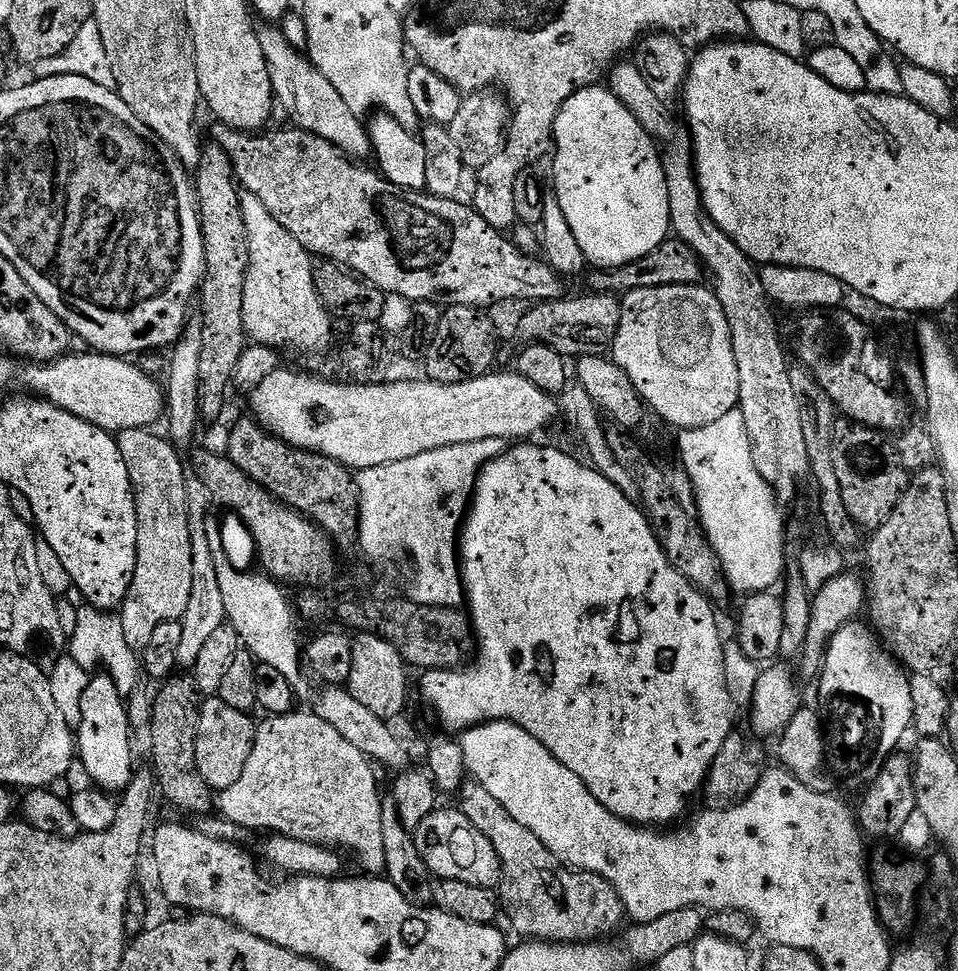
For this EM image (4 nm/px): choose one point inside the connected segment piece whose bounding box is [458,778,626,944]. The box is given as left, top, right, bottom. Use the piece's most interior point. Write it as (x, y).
(545, 899)

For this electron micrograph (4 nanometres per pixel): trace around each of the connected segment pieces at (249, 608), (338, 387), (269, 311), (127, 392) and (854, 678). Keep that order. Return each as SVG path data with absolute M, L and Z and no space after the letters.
M216 518L206 522L206 534L210 538L210 554L214 557L214 567L218 569L218 583L222 590L222 602L226 602L227 623L238 634L241 645L256 657L259 663L274 666L290 682L297 697L304 698L312 692L312 684L304 677L305 665L302 663L302 644L296 637L296 624L292 621L294 608L284 597L285 590L276 580L267 575L255 576L252 572L239 572L228 557L228 544L220 533Z
M277 367L251 389L251 415L261 428L276 439L307 452L322 454L349 470L386 466L390 462L402 462L402 458L414 458L414 454L426 454L426 450L481 441L482 438L524 442L535 437L532 436L535 432L542 431L558 415L557 401L553 397L538 390L534 382L526 382L526 378L517 376L512 370L496 370L457 384L439 384L427 378L395 380L382 384L334 384L319 380L316 376L307 376L304 372Z
M241 191L240 205L242 206L242 222L246 224L246 246L248 247L249 262L246 270L246 290L242 294L242 322L247 339L252 344L265 344L268 348L293 348L296 352L324 352L332 340L333 317L330 315L320 295L314 286L312 266L313 257L304 249L302 242L281 226L266 210L265 204L254 194Z
M65 354L59 360L51 362L28 362L23 365L20 380L25 384L32 396L41 400L51 400L62 410L82 418L87 424L98 426L104 432L119 434L122 430L131 428L153 427L156 419L163 417L166 412L166 392L163 387L156 385L152 376L147 376L138 365L132 364L131 359L103 354L87 354L88 356L72 356Z
M860 623L842 626L842 630L838 630L838 634L834 634L826 646L819 669L818 688L828 688L828 692L856 692L856 696L864 696L864 700L869 700L872 708L876 708L878 715L884 719L882 746L889 757L899 749L896 747L900 739L912 728L910 676L896 657L881 644L871 627L867 623Z

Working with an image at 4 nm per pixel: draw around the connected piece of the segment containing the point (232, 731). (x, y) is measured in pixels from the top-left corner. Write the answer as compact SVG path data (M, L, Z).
M219 695L209 696L201 703L196 727L196 772L202 774L202 782L206 782L213 793L230 790L230 786L242 778L242 770L250 759L250 750L254 750L257 721L252 718L247 712L226 706Z

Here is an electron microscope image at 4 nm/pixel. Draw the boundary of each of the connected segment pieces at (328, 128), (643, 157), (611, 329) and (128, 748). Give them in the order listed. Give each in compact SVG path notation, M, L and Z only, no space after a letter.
M260 26L256 33L262 45L262 58L266 58L266 70L270 70L270 86L275 103L284 107L285 114L292 119L289 121L304 132L324 138L350 158L371 157L372 143L365 121L356 116L350 106L346 106L346 98L342 98L342 94L330 86L330 78L323 76L303 51L289 44L279 27Z
M593 86L578 90L573 94L558 114L552 131L552 140L554 148L556 144L556 161L552 164L552 180L556 183L554 195L558 206L562 206L562 214L566 214L566 222L570 222L570 230L574 232L574 239L578 242L578 246L582 246L582 254L589 265L596 264L592 266L600 270L626 266L626 262L634 262L638 258L643 258L646 254L650 254L650 250L654 250L654 246L669 239L672 232L670 198L666 195L666 174L662 174L662 162L658 158L656 144L646 134L646 130L642 130L642 126L638 126L638 120L634 118L634 114L630 114L630 110L626 110L626 106L622 106L622 102L612 91L604 86Z
M583 294L537 303L520 320L520 336L528 344L545 344L565 358L607 353L620 321L620 300L612 294Z
M96 674L89 679L86 694L82 694L82 718L75 737L78 760L84 763L84 772L95 787L109 793L120 794L134 775L132 756L132 730L128 726L125 697L118 694L114 682L106 674Z

